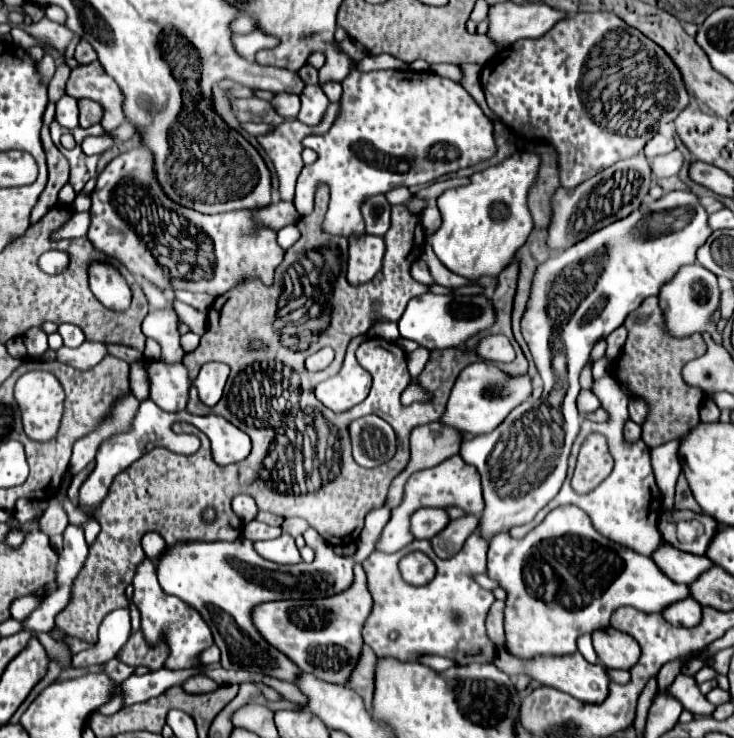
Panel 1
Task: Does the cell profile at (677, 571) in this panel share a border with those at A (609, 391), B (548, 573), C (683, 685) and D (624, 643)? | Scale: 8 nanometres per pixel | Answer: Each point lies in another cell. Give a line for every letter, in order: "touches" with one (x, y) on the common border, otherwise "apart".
A: touches (655, 548)
B: touches (665, 574)
C: apart
D: apart

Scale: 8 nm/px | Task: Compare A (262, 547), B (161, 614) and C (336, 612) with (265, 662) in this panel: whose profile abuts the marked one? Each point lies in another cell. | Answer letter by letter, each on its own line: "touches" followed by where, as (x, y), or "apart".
A: touches (272, 560)
B: touches (184, 602)
C: touches (297, 599)

